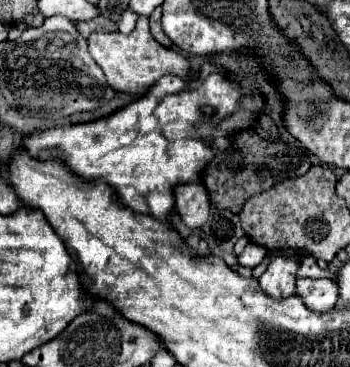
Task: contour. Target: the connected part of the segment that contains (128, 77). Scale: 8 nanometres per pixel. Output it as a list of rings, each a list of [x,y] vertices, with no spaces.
[[[140,16],[134,30],[126,36],[120,32],[114,34],[92,34],[88,38],[90,44],[90,54],[96,60],[96,64],[104,70],[108,84],[116,92],[128,92],[128,94],[144,94],[144,76],[164,76],[164,74],[174,74],[184,80],[188,80],[190,72],[190,62],[186,56],[172,48],[164,48],[158,44],[148,26],[148,18]]]

